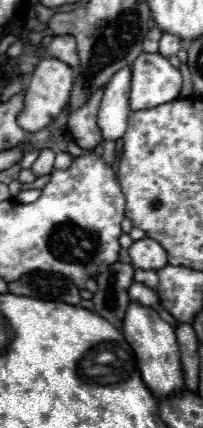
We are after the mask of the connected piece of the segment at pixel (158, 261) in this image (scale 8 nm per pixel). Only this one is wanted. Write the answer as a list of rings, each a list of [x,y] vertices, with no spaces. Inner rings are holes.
[[[142,238],[136,240],[130,248],[130,260],[134,268],[142,268],[142,270],[160,270],[168,264],[168,254],[164,252],[164,248],[152,240],[152,238]]]

